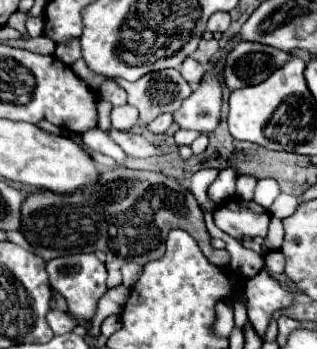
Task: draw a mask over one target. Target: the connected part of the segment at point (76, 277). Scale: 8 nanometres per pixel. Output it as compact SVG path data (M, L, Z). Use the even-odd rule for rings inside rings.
M71 254L71 256L61 256L55 260L49 260L47 272L49 272L51 286L67 300L69 312L79 320L91 320L95 316L99 298L107 292L105 264L99 262L95 254Z

